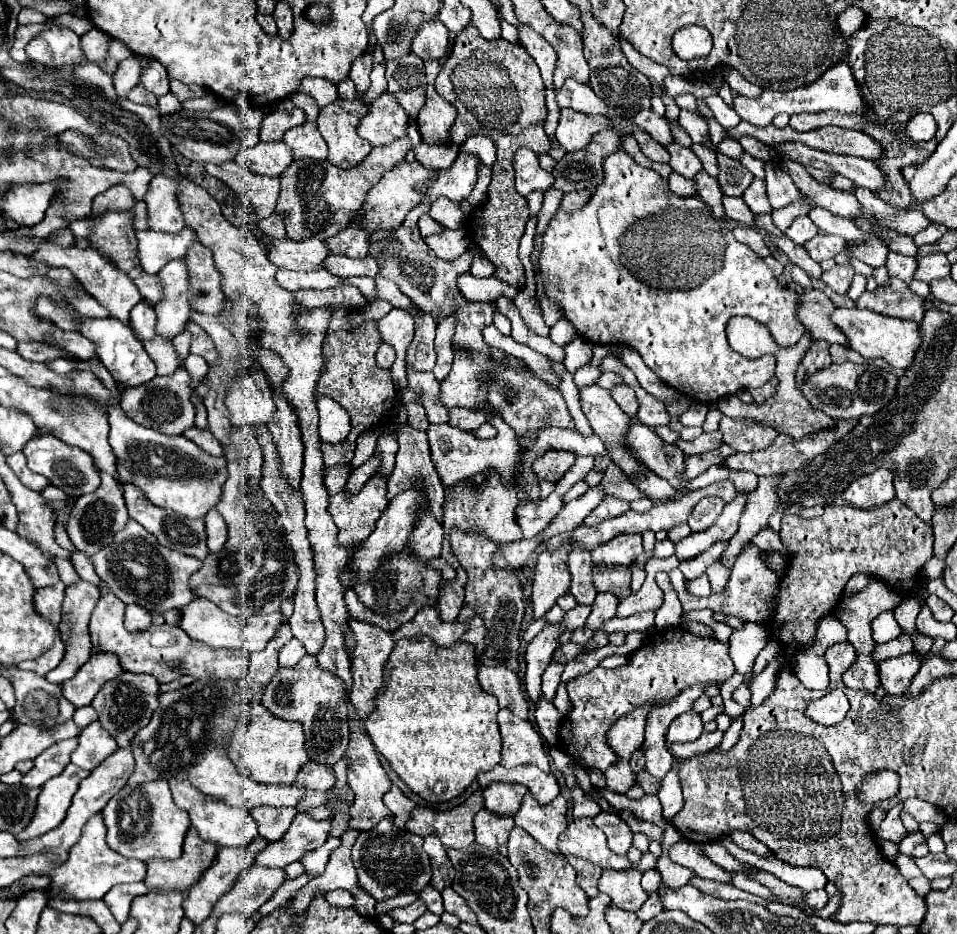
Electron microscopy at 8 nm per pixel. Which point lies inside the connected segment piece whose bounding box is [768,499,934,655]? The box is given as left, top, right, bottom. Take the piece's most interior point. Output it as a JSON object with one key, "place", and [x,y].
{"place":[891,543]}

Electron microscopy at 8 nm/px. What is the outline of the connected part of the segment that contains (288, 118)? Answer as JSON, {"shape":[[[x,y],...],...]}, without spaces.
{"shape":[[[298,107],[292,111],[272,111],[264,117],[260,129],[260,141],[282,141],[288,129],[294,129],[306,121],[306,113]]]}

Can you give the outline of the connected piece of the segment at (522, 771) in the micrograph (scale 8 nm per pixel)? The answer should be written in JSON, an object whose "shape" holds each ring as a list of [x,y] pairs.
{"shape":[[[496,765],[492,771],[478,775],[480,789],[486,789],[492,781],[504,781],[504,783],[520,783],[528,787],[528,791],[536,797],[540,805],[550,803],[558,793],[558,781],[554,775],[546,775],[544,771],[538,771],[538,767],[514,767],[506,769],[502,765]]]}

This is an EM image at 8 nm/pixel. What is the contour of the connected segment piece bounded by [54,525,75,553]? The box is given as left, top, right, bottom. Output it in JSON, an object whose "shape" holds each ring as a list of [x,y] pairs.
{"shape":[[[56,525],[54,527],[54,532],[56,541],[62,548],[66,549],[70,553],[75,550],[75,546],[70,541],[66,529],[63,526]]]}

